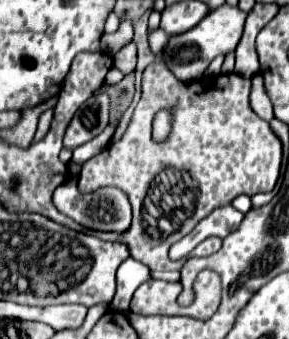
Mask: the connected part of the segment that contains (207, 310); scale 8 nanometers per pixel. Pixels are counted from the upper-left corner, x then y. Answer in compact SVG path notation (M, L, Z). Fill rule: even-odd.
M149 280L141 284L131 300L131 312L135 314L167 314L207 319L217 310L220 296L205 294L210 291L204 283L204 294L200 294L200 307L183 307L177 304L177 296L181 292L181 282L165 282L165 280Z

